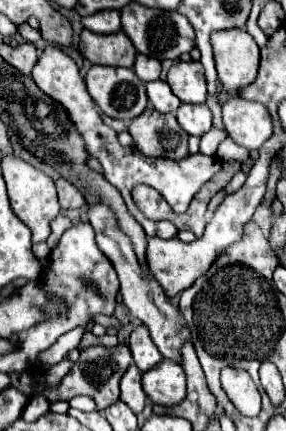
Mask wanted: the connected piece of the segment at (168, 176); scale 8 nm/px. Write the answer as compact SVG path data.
M48 44L44 48L44 52L40 54L34 70L32 70L32 80L38 84L38 88L42 92L46 92L50 98L54 98L56 102L60 102L68 114L74 118L74 124L78 126L78 132L82 134L82 138L86 138L86 146L90 150L90 154L94 158L100 160L102 168L104 168L104 178L110 180L112 186L116 186L130 210L130 214L142 224L144 232L150 236L150 238L162 238L162 240L168 240L168 238L174 238L176 236L176 226L170 222L170 220L150 220L146 218L138 206L134 204L132 200L132 190L136 184L146 184L146 186L152 186L154 190L158 190L164 200L170 204L170 208L176 212L176 214L182 214L188 204L192 202L192 198L196 196L196 192L216 174L222 170L222 160L218 156L204 156L204 154L192 154L184 160L170 160L170 158L148 158L144 156L142 152L138 152L134 146L120 146L118 144L118 138L116 138L116 132L112 128L108 128L102 118L100 118L100 112L96 112L96 106L90 98L90 94L86 92L86 84L84 84L84 78L80 76L80 68L78 64L66 54L62 52L58 46L54 44Z

